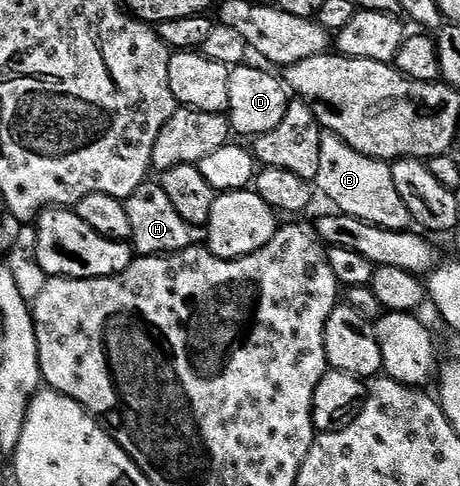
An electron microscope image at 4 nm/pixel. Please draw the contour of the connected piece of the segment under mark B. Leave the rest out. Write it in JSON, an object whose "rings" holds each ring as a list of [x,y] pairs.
{"rings":[[[322,134],[319,145],[319,173],[315,187],[334,203],[336,210],[343,215],[350,215],[364,223],[382,227],[388,231],[403,231],[410,226],[407,205],[403,205],[403,197],[399,197],[399,189],[395,189],[395,177],[390,164],[380,159],[363,157],[363,153],[355,153],[337,135]]]}

